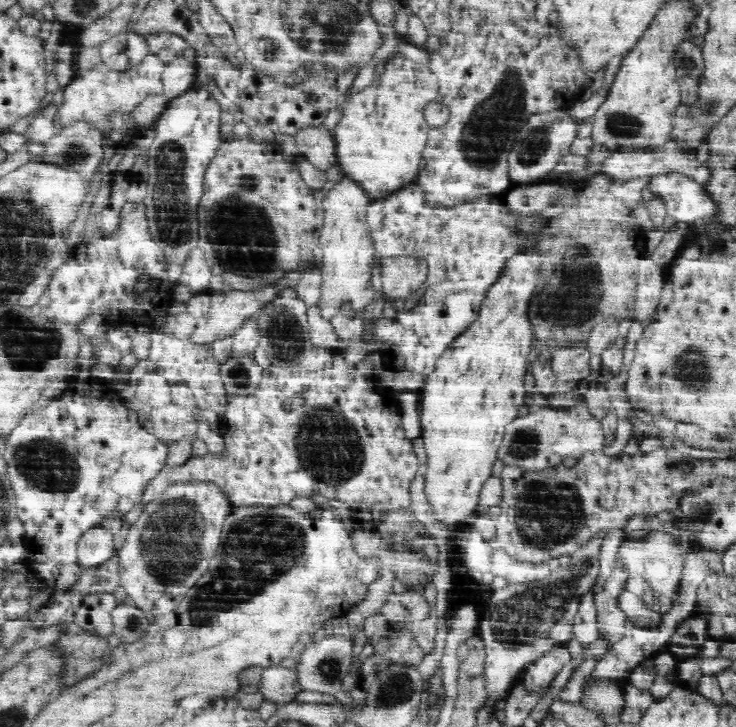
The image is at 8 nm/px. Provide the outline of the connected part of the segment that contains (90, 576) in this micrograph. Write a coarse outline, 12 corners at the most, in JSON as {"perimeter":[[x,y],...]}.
{"perimeter":[[118,550],[83,570],[66,592],[120,593]]}

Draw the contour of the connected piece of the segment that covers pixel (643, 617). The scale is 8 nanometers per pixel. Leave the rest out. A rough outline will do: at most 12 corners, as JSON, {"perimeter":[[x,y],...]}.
{"perimeter":[[626,589],[616,596],[616,607],[630,625],[658,624],[660,607],[648,606]]}

